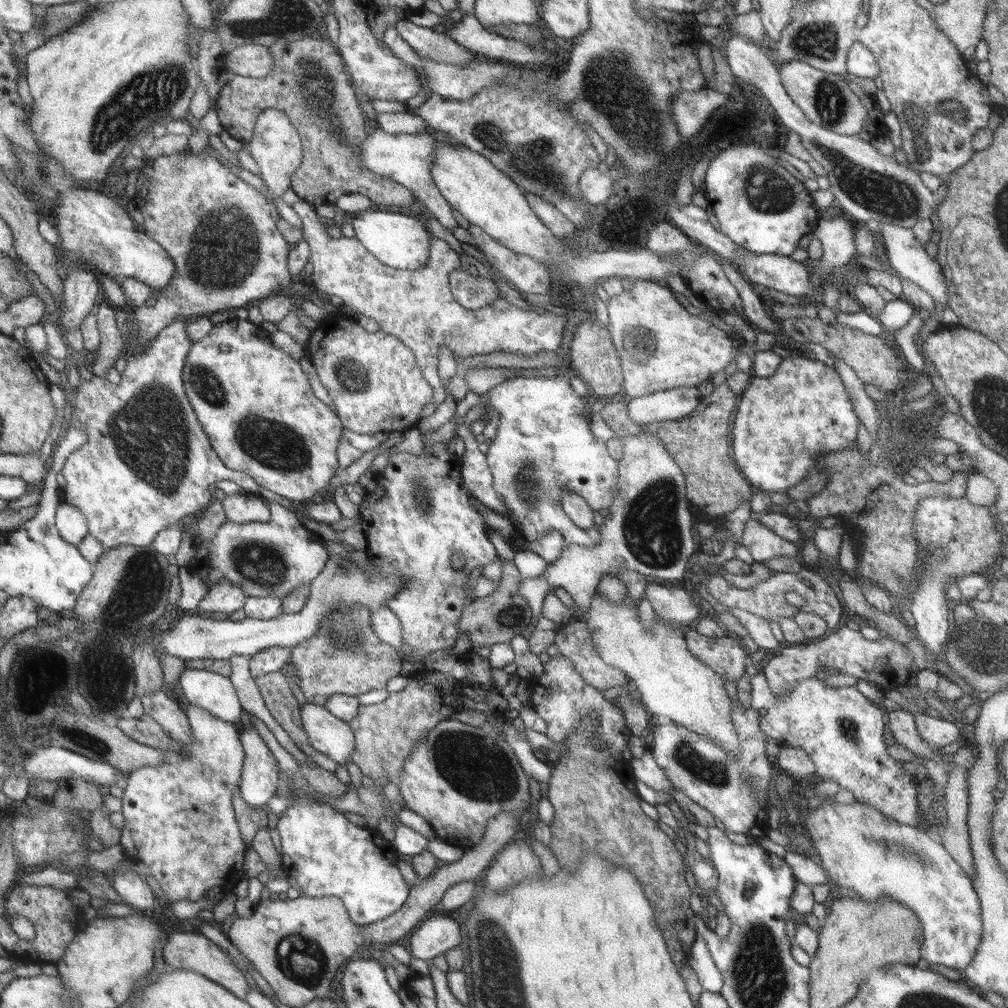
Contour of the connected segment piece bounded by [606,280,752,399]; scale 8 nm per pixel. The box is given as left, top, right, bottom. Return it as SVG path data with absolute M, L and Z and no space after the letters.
M636 280L630 290L608 300L609 332L622 362L625 399L640 398L654 392L683 387L698 387L704 380L724 370L736 360L738 371L750 373L752 355L732 346L726 332L692 316L666 285L650 280Z

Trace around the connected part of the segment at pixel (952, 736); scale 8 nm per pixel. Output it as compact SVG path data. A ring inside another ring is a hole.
M916 713L915 725L928 744L946 746L960 738L960 724L946 721L940 715Z

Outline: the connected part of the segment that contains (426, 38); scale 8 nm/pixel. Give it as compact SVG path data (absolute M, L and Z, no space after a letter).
M406 16L398 19L395 27L412 48L423 55L423 58L431 58L442 64L465 64L471 60L477 60L475 53L470 52L463 45L448 37L446 33L440 33L428 27L418 26L408 20Z

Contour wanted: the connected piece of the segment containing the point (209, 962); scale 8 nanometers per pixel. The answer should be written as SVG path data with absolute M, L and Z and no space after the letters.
M174 932L165 940L164 948L162 948L162 956L169 968L176 970L191 970L200 973L202 976L208 977L208 980L216 981L216 984L223 985L235 993L237 997L246 998L246 978L244 972L230 962L230 958L214 944L210 939L206 938L202 933L190 932Z

